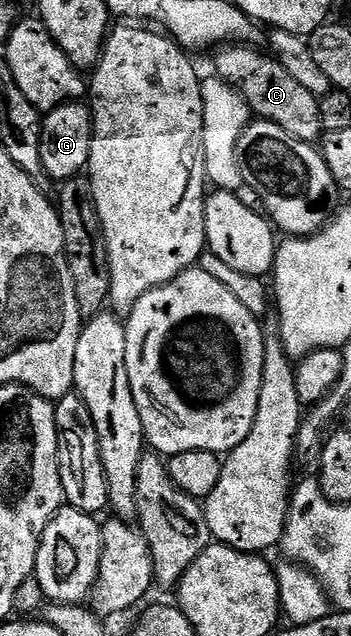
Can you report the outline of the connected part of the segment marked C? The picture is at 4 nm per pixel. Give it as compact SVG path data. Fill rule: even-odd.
M227 44L220 47L215 58L216 75L238 89L256 117L274 122L299 141L318 143L324 133L318 97L297 82L275 57L261 54L259 50L252 45Z

